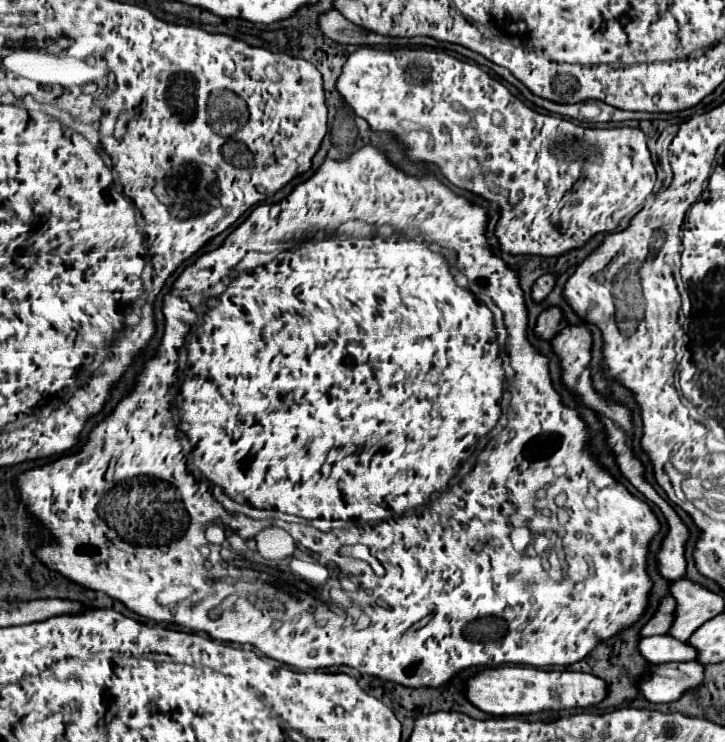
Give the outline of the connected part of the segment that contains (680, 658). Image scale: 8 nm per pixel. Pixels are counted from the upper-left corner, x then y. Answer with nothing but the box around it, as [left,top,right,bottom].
[638,636,696,664]

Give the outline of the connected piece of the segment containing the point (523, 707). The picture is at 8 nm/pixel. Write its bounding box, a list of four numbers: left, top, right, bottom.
[464,666,606,716]

